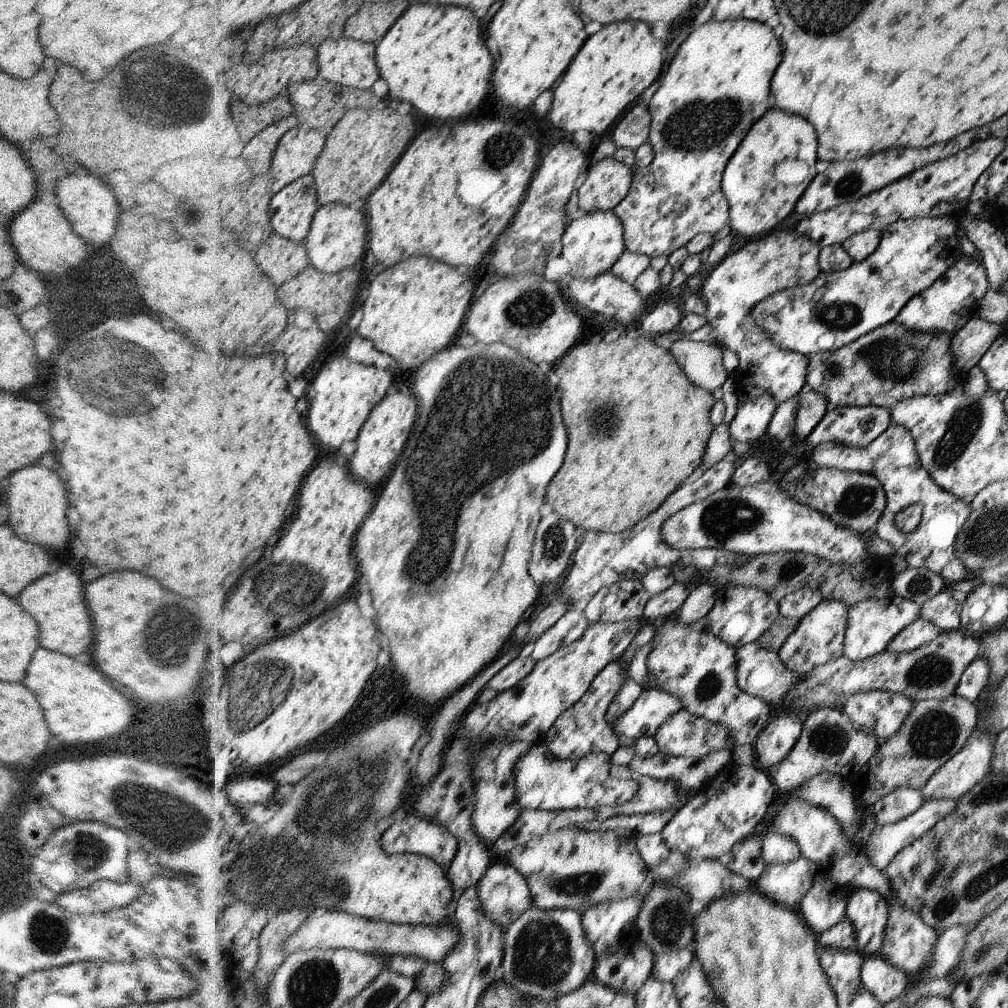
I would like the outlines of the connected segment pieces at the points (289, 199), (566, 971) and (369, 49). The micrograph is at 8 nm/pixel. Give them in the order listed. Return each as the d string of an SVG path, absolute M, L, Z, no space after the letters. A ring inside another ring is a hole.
M314 173L283 188L271 202L276 232L295 241L306 241L319 211L319 188Z
M530 907L517 918L505 931L504 958L501 964L502 982L512 985L521 995L540 1000L551 1000L577 991L588 979L592 978L596 960L592 944L586 938L581 923L582 914L572 909L541 909Z
M346 36L340 40L325 40L319 48L320 77L348 87L373 88L382 78L381 68L377 61L377 48L377 43L369 43Z

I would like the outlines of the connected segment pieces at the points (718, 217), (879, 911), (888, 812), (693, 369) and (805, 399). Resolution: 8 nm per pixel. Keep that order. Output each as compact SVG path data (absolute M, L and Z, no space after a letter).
M712 18L706 24L692 30L692 34L686 37L686 40L681 44L671 61L668 71L665 73L665 78L662 78L660 88L652 95L648 104L651 125L647 141L654 149L655 158L646 168L638 168L632 182L632 190L629 191L629 194L617 207L613 208L616 215L621 217L624 222L626 251L640 253L649 256L651 259L662 256L662 254L669 257L680 246L686 246L696 234L704 234L704 232L716 234L722 228L730 226L730 207L728 201L724 198L725 194L722 194L723 190L720 190L720 180L724 180L722 172L725 172L724 168L726 168L734 151L740 146L746 132L750 130L750 126L765 114L766 108L768 108L768 96L770 96L770 82L773 82L774 70L776 70L778 64L781 64L782 59L782 50L780 50L778 38L772 34L772 27L768 28L766 23L761 23L760 21L750 22L750 19L715 21Z
M870 889L852 890L848 901L846 918L855 928L858 952L864 957L880 952L889 917L887 902Z
M897 788L874 804L873 817L878 825L895 823L910 816L925 801L921 789Z
M676 339L669 351L697 387L713 393L726 382L728 374L722 366L722 348L716 343Z
M814 390L799 394L799 400L796 422L797 442L805 444L805 438L824 418L831 406L824 396Z

